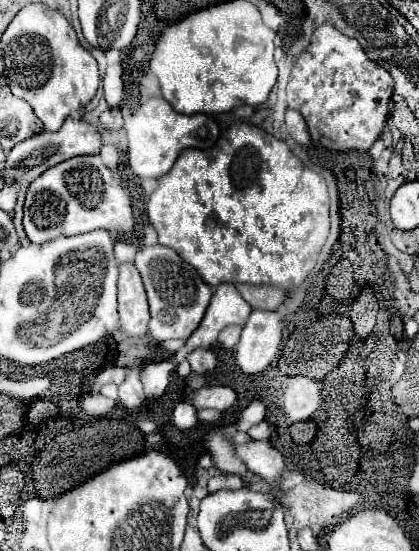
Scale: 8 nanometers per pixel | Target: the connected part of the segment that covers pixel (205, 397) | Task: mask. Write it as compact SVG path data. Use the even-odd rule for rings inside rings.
M203 386L203 388L195 390L195 394L191 398L191 406L195 410L213 408L213 410L225 412L227 408L233 406L235 398L237 398L235 392L227 386Z

